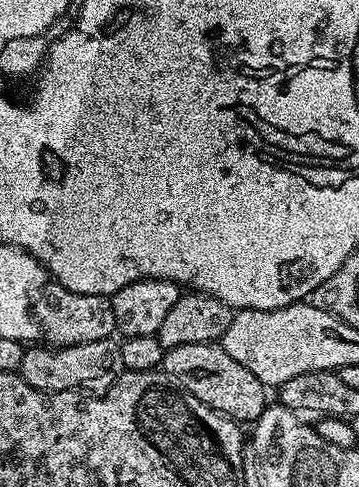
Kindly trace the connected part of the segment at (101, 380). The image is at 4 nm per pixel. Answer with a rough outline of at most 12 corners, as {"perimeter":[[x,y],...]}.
{"perimeter":[[120,344],[26,348],[19,372],[44,393],[100,395],[126,372]]}

